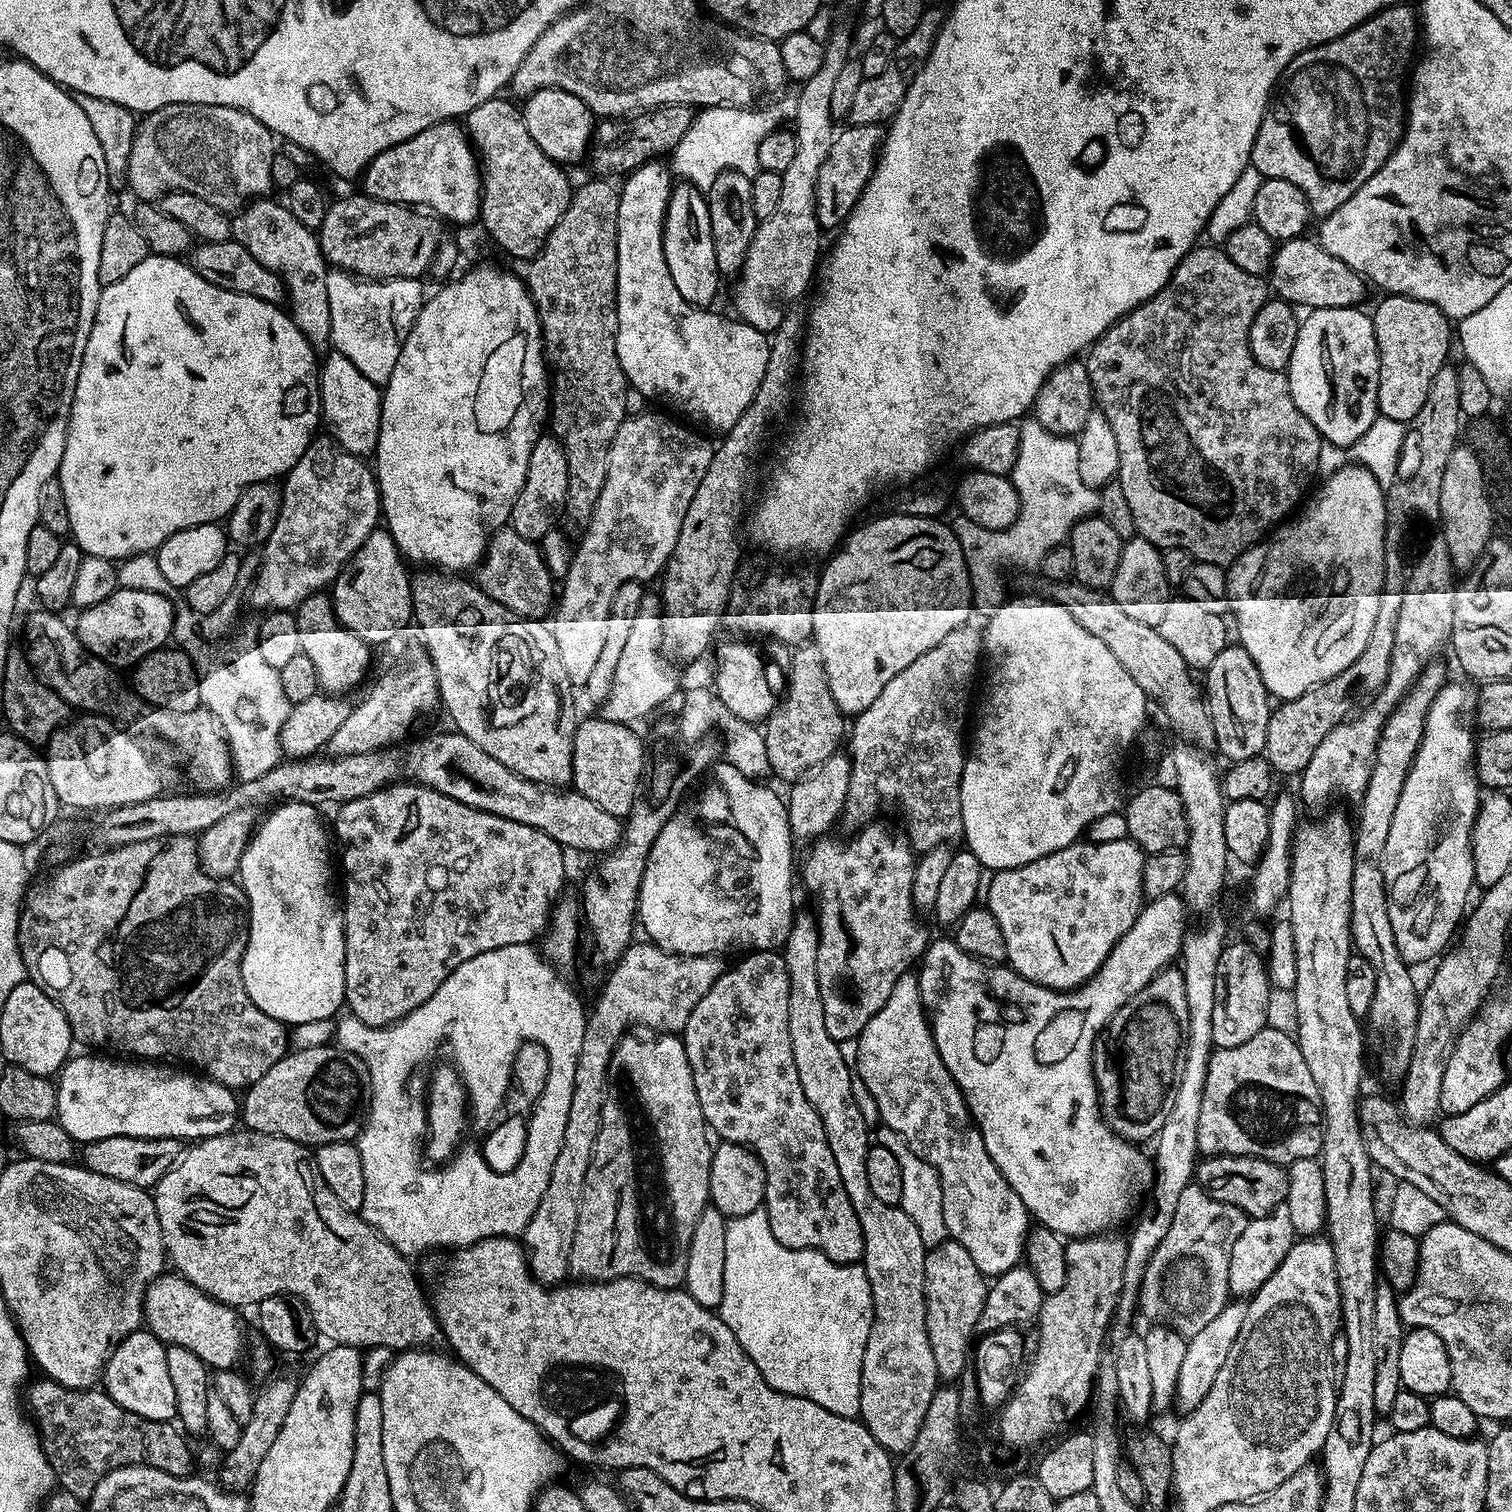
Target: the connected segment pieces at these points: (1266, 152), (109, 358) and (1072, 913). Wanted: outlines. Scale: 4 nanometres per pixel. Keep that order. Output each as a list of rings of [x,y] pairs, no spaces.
[[[1393,2],[1388,8],[1383,8],[1382,11],[1373,14],[1366,22],[1354,26],[1354,30],[1350,30],[1325,44],[1307,48],[1305,52],[1295,56],[1286,66],[1283,76],[1280,77],[1280,81],[1278,81],[1272,93],[1272,99],[1268,101],[1268,109],[1264,112],[1262,126],[1254,138],[1250,164],[1256,167],[1264,178],[1294,182],[1294,186],[1298,186],[1298,190],[1302,190],[1302,194],[1308,200],[1308,207],[1313,217],[1323,218],[1329,216],[1334,210],[1338,210],[1338,206],[1342,206],[1342,202],[1349,200],[1374,173],[1380,171],[1380,167],[1387,162],[1390,154],[1396,149],[1404,135],[1406,127],[1406,88],[1403,88],[1400,83],[1403,80],[1405,83],[1406,73],[1413,63],[1412,51],[1415,50],[1416,44],[1418,48],[1417,9],[1413,5],[1411,8],[1408,4]]]
[[[150,254],[138,262],[126,278],[101,287],[96,317],[78,370],[72,411],[68,414],[66,446],[58,473],[62,494],[66,494],[66,510],[70,510],[70,536],[85,557],[97,556],[119,562],[130,556],[155,553],[162,542],[178,534],[178,530],[223,521],[251,484],[263,484],[283,477],[295,466],[298,458],[302,458],[317,435],[316,427],[322,424],[318,353],[302,330],[298,330],[291,315],[282,309],[250,294],[222,290],[206,282],[206,278],[193,270],[191,263],[175,256]]]
[[[1133,840],[1102,842],[1101,844],[1077,842],[1066,846],[1062,850],[1054,850],[1054,854],[1046,854],[1034,862],[1026,862],[1017,868],[999,869],[993,875],[996,877],[993,880],[991,877],[987,881],[986,896],[988,892],[988,900],[986,900],[986,907],[990,910],[990,914],[994,914],[994,919],[997,920],[998,926],[1002,930],[1002,938],[1006,938],[1007,963],[1010,965],[1012,971],[1038,986],[1053,988],[1055,992],[1071,992],[1072,989],[1079,988],[1081,984],[1085,984],[1100,969],[1102,962],[1106,962],[1106,958],[1114,950],[1116,943],[1126,934],[1126,930],[1130,930],[1130,926],[1134,926],[1140,909],[1146,903],[1144,883],[1142,882],[1142,870],[1144,869],[1145,859],[1146,853],[1144,849],[1138,847]]]

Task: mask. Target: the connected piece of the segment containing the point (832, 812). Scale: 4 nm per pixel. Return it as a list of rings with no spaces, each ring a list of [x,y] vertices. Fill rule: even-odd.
[[[837,754],[826,758],[817,768],[812,769],[803,776],[801,780],[795,781],[792,788],[786,792],[786,803],[788,805],[788,821],[792,831],[793,841],[797,845],[811,845],[813,842],[827,837],[828,832],[835,826],[836,820],[841,819],[844,811],[844,803],[848,797],[850,786],[851,759],[847,755]]]

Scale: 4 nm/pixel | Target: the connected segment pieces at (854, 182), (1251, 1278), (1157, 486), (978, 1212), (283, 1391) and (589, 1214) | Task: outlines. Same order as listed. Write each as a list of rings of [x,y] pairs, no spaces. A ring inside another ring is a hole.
[[[854,124],[835,137],[826,162],[818,170],[816,182],[816,217],[821,229],[839,229],[852,213],[862,190],[876,168],[876,158],[884,139],[885,129],[878,124]]]
[[[1287,1203],[1278,1205],[1270,1214],[1249,1219],[1246,1230],[1242,1230],[1238,1242],[1234,1242],[1234,1250],[1230,1250],[1230,1262],[1226,1266],[1226,1274],[1230,1278],[1227,1291],[1236,1298],[1255,1296],[1256,1291],[1272,1277],[1274,1270],[1282,1266],[1282,1258],[1290,1254],[1297,1239]]]
[[[1197,246],[1187,252],[1161,292],[1154,294],[1154,298],[1144,304],[1139,304],[1133,312],[1127,312],[1112,327],[1106,329],[1104,335],[1087,349],[1086,363],[1095,403],[1106,422],[1110,422],[1110,430],[1114,430],[1114,439],[1118,442],[1118,483],[1122,486],[1126,503],[1134,514],[1134,526],[1138,535],[1161,550],[1186,550],[1196,562],[1231,566],[1245,550],[1265,539],[1273,526],[1287,521],[1297,511],[1296,503],[1305,499],[1304,491],[1307,490],[1308,483],[1318,476],[1322,437],[1314,422],[1310,422],[1306,414],[1302,414],[1302,410],[1294,406],[1287,375],[1284,372],[1266,370],[1266,366],[1258,366],[1258,362],[1254,362],[1254,356],[1250,354],[1250,326],[1258,310],[1262,310],[1262,306],[1270,298],[1269,281],[1264,276],[1246,274],[1246,270],[1241,270],[1234,262],[1230,262],[1223,247],[1207,247]]]
[[[905,974],[898,978],[894,990],[890,990],[890,998],[886,998],[886,1006],[882,1006],[882,1010],[878,1010],[878,1014],[866,1022],[856,1045],[858,1054],[854,1071],[860,1075],[862,1082],[866,1082],[866,1090],[874,1094],[880,1124],[902,1134],[910,1150],[925,1160],[942,1182],[942,1214],[946,1218],[949,1237],[970,1250],[974,1266],[978,1266],[985,1277],[995,1278],[1017,1267],[1024,1255],[1024,1238],[1030,1227],[1028,1211],[1026,1206],[1022,1206],[1022,1198],[1014,1194],[1010,1182],[1006,1182],[1002,1170],[994,1166],[994,1158],[986,1154],[986,1142],[982,1142],[982,1134],[966,1106],[962,1090],[958,1082],[954,1082],[950,1070],[946,1070],[942,1054],[938,1054],[938,1046],[932,1037],[930,1016],[920,993],[919,979],[915,975]]]
[[[275,1376],[267,1381],[269,1384],[264,1389],[256,1392],[254,1411],[250,1416],[250,1422],[246,1422],[241,1427],[238,1446],[234,1446],[234,1450],[223,1453],[224,1461],[220,1464],[218,1480],[225,1489],[244,1490],[251,1485],[258,1474],[258,1466],[262,1466],[262,1458],[266,1458],[270,1446],[274,1446],[278,1438],[278,1430],[282,1430],[282,1422],[286,1422],[286,1414],[290,1414],[290,1405],[294,1402],[298,1383],[297,1377]]]
[[[628,1034],[612,1050],[608,1063],[608,1080],[618,1081],[622,1090],[640,1100],[652,1128],[656,1131],[656,1144],[660,1147],[660,1172],[664,1175],[664,1192],[668,1195],[668,1208],[672,1211],[672,1228],[676,1231],[676,1246],[680,1250],[676,1259],[664,1264],[654,1258],[644,1244],[640,1200],[636,1182],[636,1160],[632,1157],[632,1132],[628,1129],[628,1116],[621,1102],[605,1097],[600,1115],[600,1133],[596,1139],[596,1149],[592,1155],[586,1182],[583,1184],[582,1206],[579,1208],[578,1224],[575,1226],[574,1242],[571,1244],[569,1273],[584,1282],[599,1282],[618,1276],[634,1276],[649,1281],[660,1288],[681,1287],[686,1272],[687,1251],[690,1238],[694,1238],[694,1222],[710,1201],[710,1162],[713,1141],[708,1141],[710,1129],[704,1122],[702,1106],[698,1102],[698,1090],[694,1090],[694,1074],[690,1070],[690,1058],[686,1058],[684,1041],[676,1034],[660,1034],[657,1040],[639,1040]]]

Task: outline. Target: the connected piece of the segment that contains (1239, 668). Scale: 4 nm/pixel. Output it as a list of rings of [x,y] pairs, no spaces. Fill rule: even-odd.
[[[1229,643],[1222,654],[1210,662],[1205,676],[1208,677],[1202,680],[1202,692],[1206,697],[1208,713],[1212,715],[1218,752],[1228,762],[1261,755],[1266,742],[1270,697],[1262,682],[1262,674],[1258,674],[1258,666],[1254,666],[1254,658],[1250,658],[1239,643]]]

